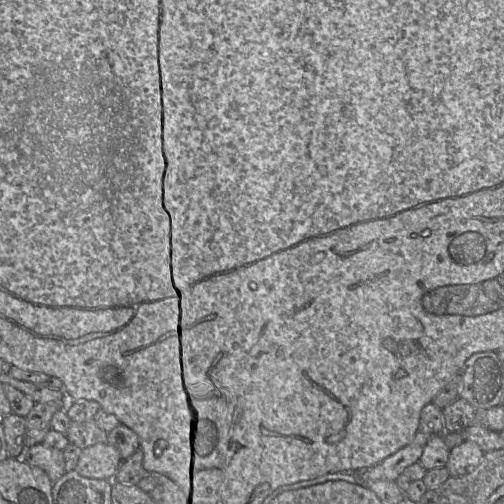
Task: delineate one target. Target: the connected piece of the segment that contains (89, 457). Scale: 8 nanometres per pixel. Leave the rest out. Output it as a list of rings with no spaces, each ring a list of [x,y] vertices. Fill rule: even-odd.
[[[99,443],[81,450],[74,471],[86,478],[113,481],[120,463],[117,448]]]

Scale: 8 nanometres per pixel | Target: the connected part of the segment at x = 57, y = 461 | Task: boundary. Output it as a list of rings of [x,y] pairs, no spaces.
[[[41,443],[24,447],[20,457],[16,459],[21,459],[28,465],[42,469],[53,484],[66,473],[63,451],[50,448]]]

